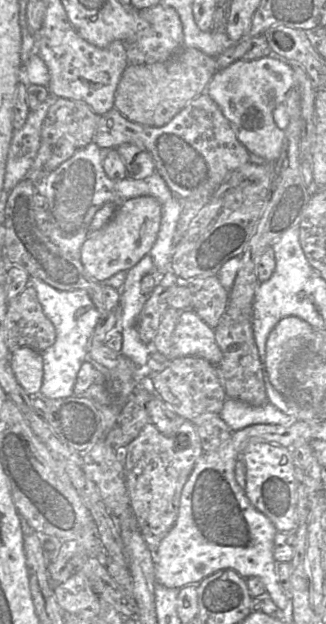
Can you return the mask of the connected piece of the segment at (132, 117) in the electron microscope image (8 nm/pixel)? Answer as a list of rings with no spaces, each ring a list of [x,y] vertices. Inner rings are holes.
[[[182,47],[164,62],[128,64],[119,81],[114,106],[132,122],[150,127],[164,126],[190,101],[205,93],[217,70],[216,58],[187,47]]]

